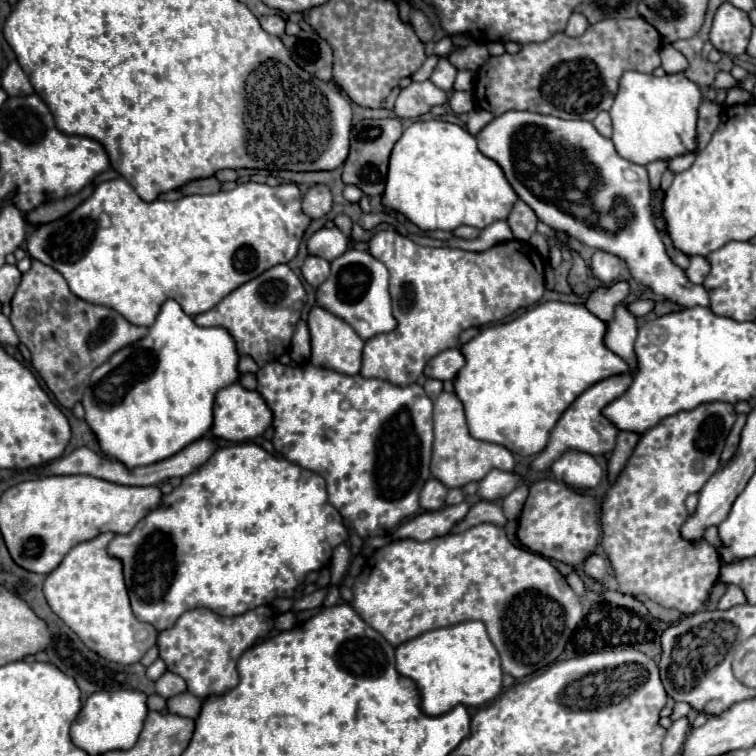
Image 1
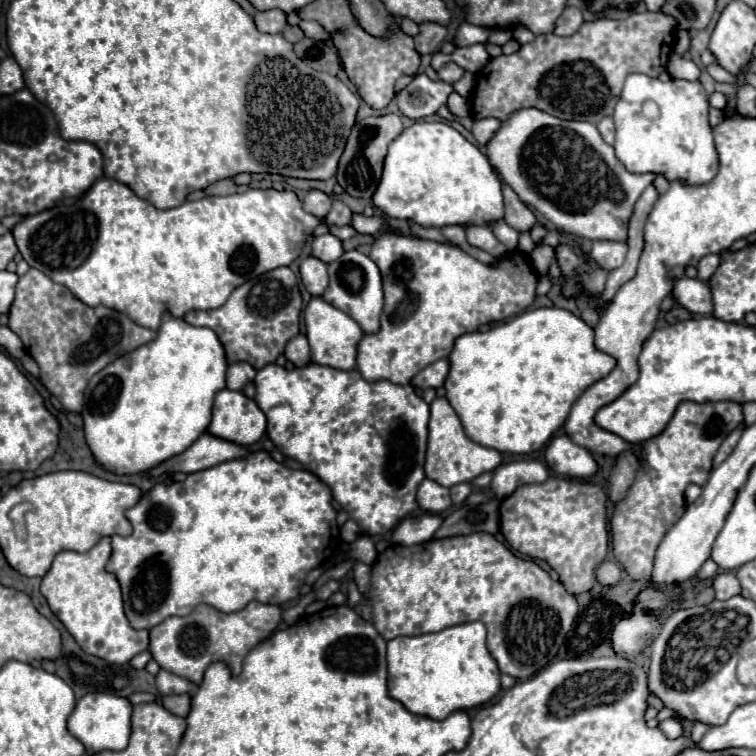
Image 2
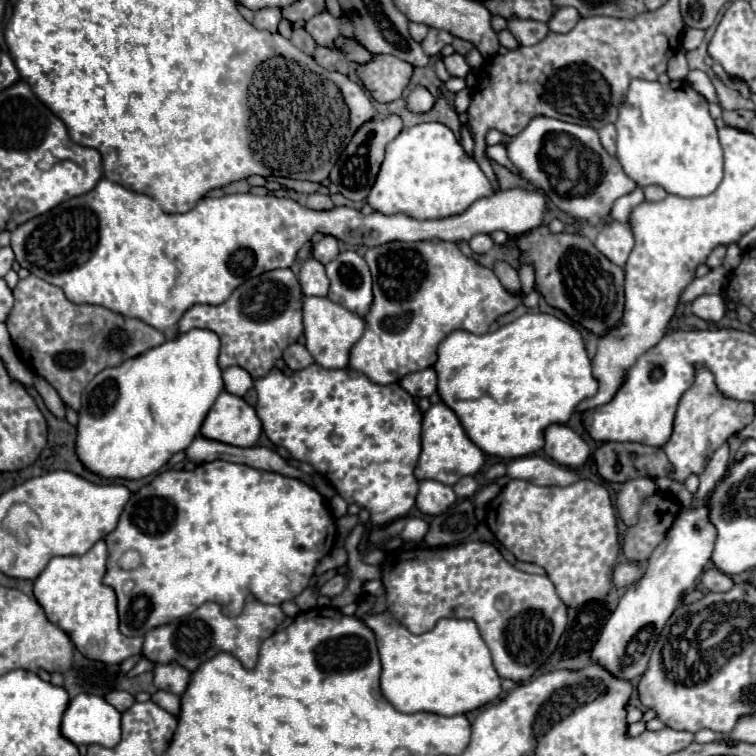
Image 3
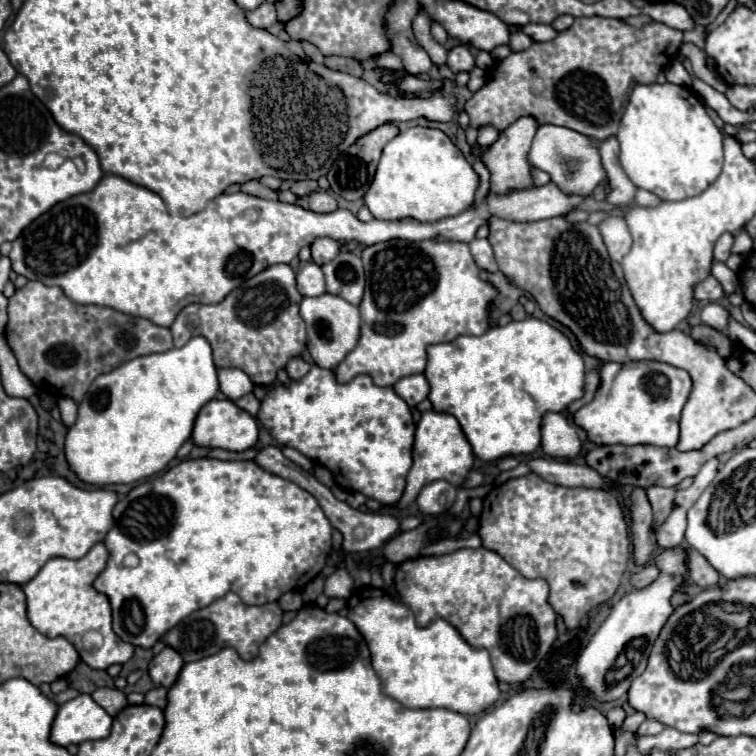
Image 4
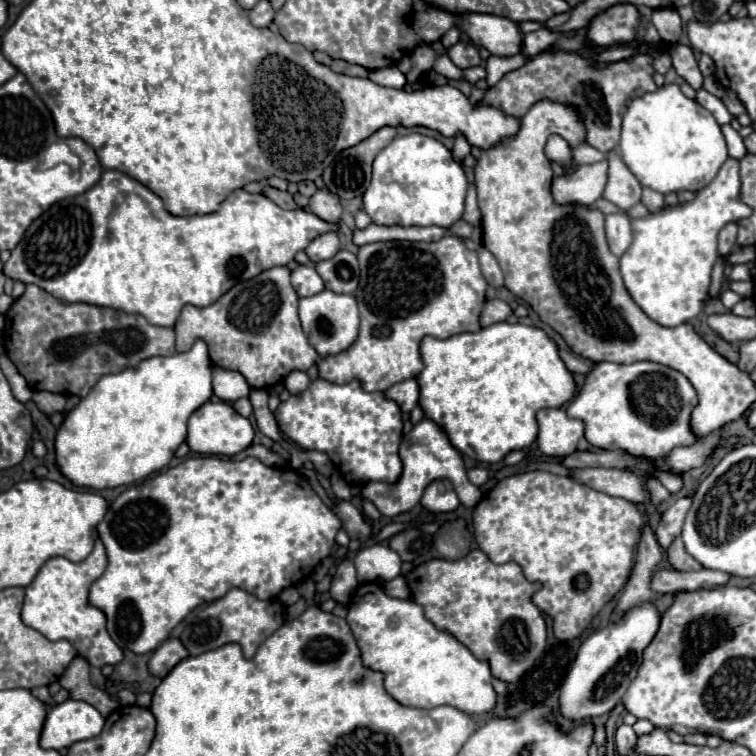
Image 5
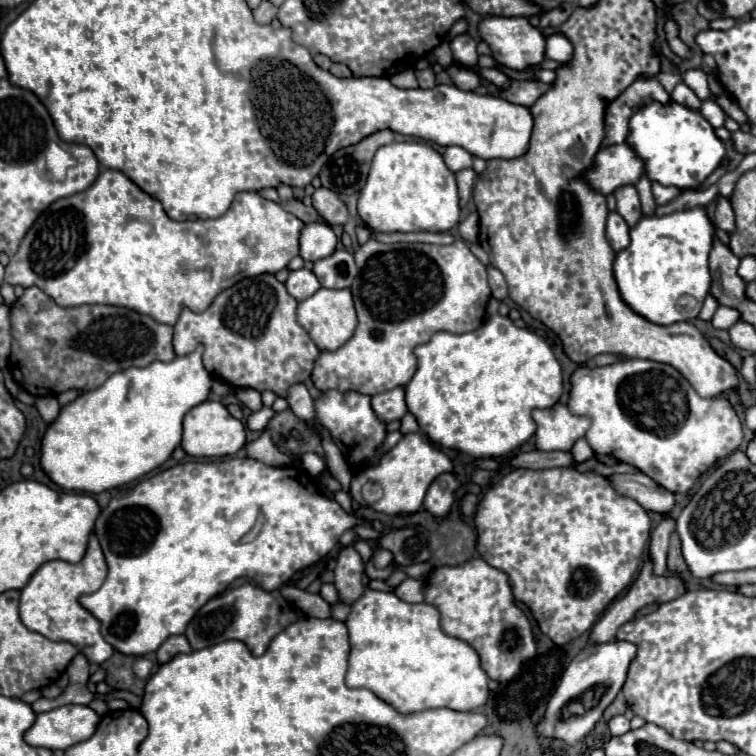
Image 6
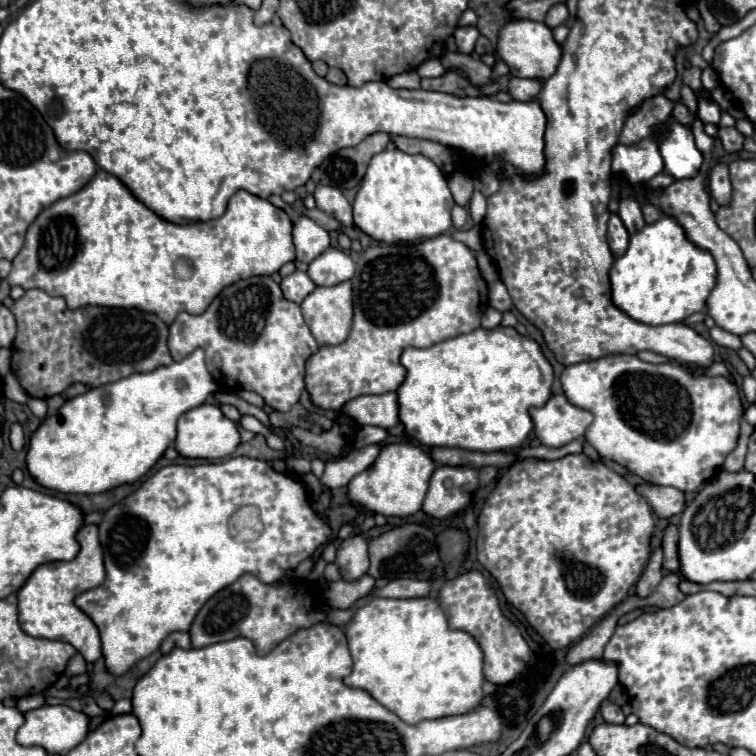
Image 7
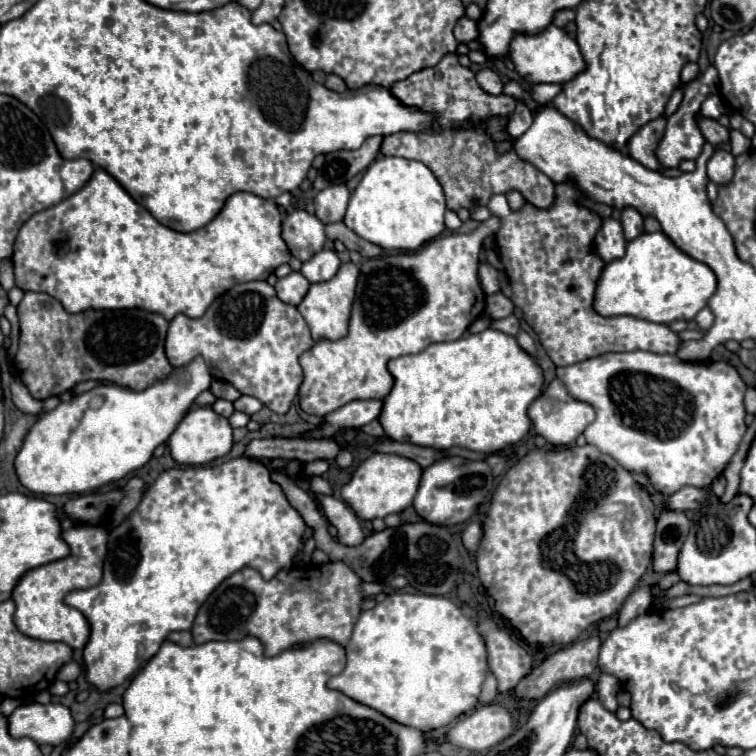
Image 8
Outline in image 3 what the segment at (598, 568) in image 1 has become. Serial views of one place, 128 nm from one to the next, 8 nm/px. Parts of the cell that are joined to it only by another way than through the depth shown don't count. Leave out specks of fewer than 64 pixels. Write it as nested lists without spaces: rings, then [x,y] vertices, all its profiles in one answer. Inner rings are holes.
[[[622,562],[622,564],[616,564],[614,570],[612,570],[612,582],[614,586],[618,588],[624,588],[624,586],[630,586],[634,584],[638,578],[640,578],[640,570],[634,562]]]

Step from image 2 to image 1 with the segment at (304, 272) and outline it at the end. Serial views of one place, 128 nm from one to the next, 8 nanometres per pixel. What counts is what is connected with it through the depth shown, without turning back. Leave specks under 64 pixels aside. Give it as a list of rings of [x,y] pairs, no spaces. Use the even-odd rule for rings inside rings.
[[[308,256],[302,266],[302,276],[314,288],[318,288],[328,278],[328,272],[330,272],[330,262],[320,256]]]

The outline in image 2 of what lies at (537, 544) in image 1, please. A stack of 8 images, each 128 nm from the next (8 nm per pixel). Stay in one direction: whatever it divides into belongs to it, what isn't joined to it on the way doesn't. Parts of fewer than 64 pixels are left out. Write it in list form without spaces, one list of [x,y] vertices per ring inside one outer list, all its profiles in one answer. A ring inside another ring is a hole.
[[[550,476],[542,484],[524,484],[500,506],[502,534],[508,544],[524,556],[546,560],[572,594],[596,584],[596,566],[608,552],[606,494],[596,484]]]

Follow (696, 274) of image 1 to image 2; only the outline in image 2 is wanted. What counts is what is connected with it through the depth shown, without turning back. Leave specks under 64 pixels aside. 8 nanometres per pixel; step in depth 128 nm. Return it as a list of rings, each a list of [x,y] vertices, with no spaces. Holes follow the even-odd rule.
[[[708,254],[708,256],[704,256],[704,258],[698,262],[698,266],[696,266],[696,270],[698,270],[698,280],[704,280],[704,282],[706,282],[706,280],[712,276],[712,272],[716,272],[718,264],[720,264],[720,256],[718,256],[718,254]]]

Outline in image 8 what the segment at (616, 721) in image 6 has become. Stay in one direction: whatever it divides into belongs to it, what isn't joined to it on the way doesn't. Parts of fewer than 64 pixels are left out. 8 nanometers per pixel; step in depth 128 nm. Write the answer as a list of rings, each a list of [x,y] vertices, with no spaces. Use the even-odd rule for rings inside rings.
[[[600,674],[598,682],[596,682],[596,696],[602,702],[602,706],[610,712],[616,712],[618,702],[616,702],[616,692],[620,688],[620,682],[610,676],[610,674]]]

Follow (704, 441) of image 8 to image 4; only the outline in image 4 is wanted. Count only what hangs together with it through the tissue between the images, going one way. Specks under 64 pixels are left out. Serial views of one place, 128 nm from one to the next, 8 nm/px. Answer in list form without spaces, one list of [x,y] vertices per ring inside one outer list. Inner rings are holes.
[[[652,360],[628,364],[608,362],[600,370],[600,380],[602,386],[594,400],[574,414],[574,422],[586,430],[588,440],[594,444],[676,446],[680,412],[692,388],[686,370]]]

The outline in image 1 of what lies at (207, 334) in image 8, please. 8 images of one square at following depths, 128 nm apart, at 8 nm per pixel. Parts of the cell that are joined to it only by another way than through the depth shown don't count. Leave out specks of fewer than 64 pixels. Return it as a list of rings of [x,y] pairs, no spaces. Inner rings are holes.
[[[278,264],[230,292],[212,310],[194,316],[194,322],[198,326],[228,328],[236,340],[240,356],[248,354],[256,360],[258,366],[264,366],[266,362],[278,360],[284,352],[288,352],[290,338],[304,308],[304,300],[306,292],[300,278],[286,264]]]

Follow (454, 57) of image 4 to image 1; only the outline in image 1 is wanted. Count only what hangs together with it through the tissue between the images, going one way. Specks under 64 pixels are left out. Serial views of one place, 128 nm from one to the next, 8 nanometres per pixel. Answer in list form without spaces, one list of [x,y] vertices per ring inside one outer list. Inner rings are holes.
[[[440,58],[438,66],[434,68],[432,76],[430,76],[430,82],[434,86],[438,86],[440,90],[444,92],[452,92],[452,86],[454,86],[454,80],[456,80],[456,68],[448,62],[448,58]]]

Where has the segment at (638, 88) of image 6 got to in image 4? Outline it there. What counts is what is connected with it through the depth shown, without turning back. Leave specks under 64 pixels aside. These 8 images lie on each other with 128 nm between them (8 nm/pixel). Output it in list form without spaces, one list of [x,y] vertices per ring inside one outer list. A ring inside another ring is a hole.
[[[576,18],[574,24],[568,30],[558,32],[554,40],[532,44],[528,50],[512,52],[508,58],[496,62],[488,74],[488,82],[478,92],[474,92],[474,96],[464,104],[464,110],[470,116],[472,128],[494,126],[498,132],[502,132],[518,118],[532,116],[538,124],[558,124],[576,132],[584,132],[594,140],[604,140],[616,134],[622,108],[632,90],[630,86],[634,82],[652,84],[664,70],[664,64],[676,60],[680,44],[682,32],[660,22],[648,22],[640,28],[634,28],[614,18]]]

